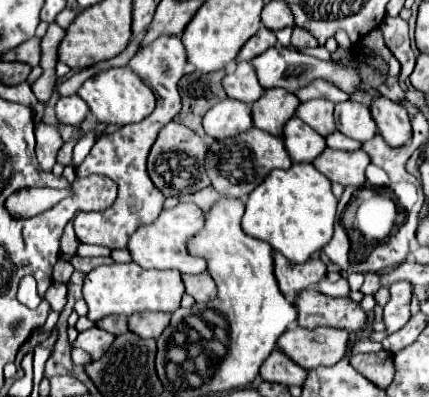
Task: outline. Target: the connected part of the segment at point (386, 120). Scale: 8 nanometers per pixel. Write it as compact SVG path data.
M378 96L370 104L370 112L376 120L380 136L384 136L390 146L404 146L404 142L408 142L412 136L412 126L410 116L402 104L392 102L386 96Z

